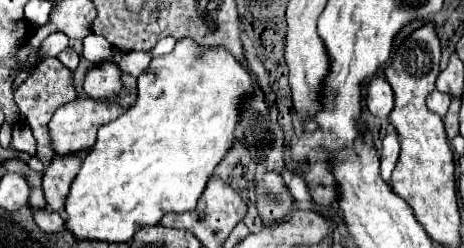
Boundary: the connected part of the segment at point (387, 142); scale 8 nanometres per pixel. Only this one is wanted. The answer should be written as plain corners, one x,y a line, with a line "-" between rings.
389,130
387,136
381,142
381,178
385,182
391,180
391,172
395,170
395,164
399,160
399,140
397,140
397,132

